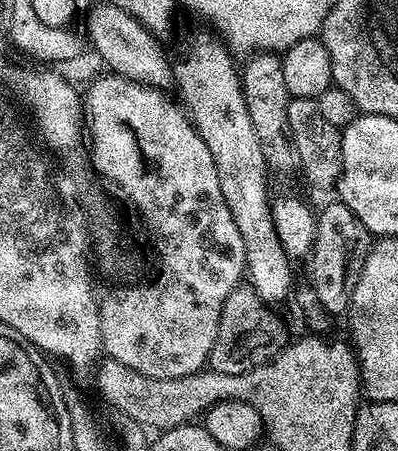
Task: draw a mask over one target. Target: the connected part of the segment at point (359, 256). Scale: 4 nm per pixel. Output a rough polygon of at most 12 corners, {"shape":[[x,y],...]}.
{"shape":[[345,204],[316,216],[308,264],[323,309],[343,315],[370,233]]}

